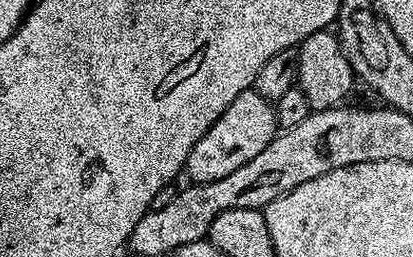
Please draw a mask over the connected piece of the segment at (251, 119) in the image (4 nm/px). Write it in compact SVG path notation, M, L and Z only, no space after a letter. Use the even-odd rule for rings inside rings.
M257 88L239 92L227 112L223 112L223 116L219 116L219 120L215 120L215 124L207 128L203 140L199 140L195 148L191 148L191 156L187 156L185 161L184 173L189 174L188 181L193 184L223 180L223 176L231 176L235 168L243 168L247 160L259 156L259 152L263 152L263 148L267 148L267 144L271 144L271 140L277 137L278 133L274 103L270 99L268 102Z

